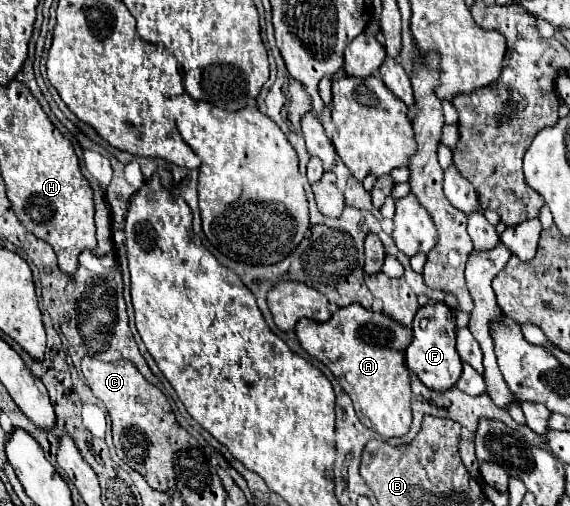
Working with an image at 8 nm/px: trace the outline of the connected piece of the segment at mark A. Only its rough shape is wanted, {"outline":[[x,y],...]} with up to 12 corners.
{"outline":[[361,304],[299,320],[303,350],[383,438],[411,426],[411,328]]}

